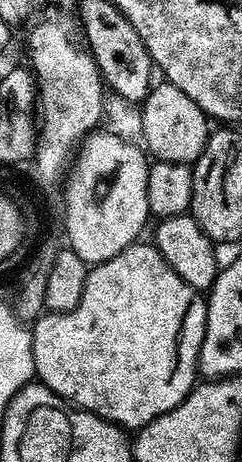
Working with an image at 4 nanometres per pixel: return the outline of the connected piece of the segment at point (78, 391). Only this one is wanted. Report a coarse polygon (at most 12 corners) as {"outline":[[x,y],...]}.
{"outline":[[154,244],[94,266],[35,377],[127,431],[197,384],[206,300]]}

